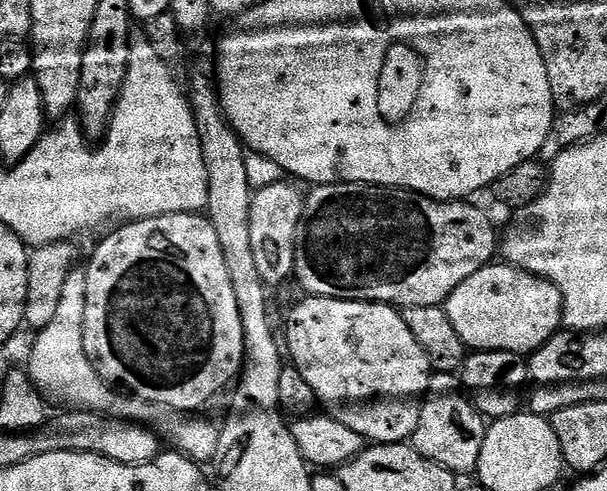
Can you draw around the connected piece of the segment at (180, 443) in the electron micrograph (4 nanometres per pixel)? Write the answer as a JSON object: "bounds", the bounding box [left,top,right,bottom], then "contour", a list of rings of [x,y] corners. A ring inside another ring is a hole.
{"bounds":[26,268,221,464],"contour":[[[73,268],[68,273],[66,288],[62,292],[62,304],[58,304],[58,313],[46,328],[35,335],[36,343],[32,346],[32,355],[28,358],[26,369],[32,382],[49,399],[57,398],[60,402],[69,402],[72,408],[83,408],[97,412],[111,411],[117,418],[129,422],[139,422],[153,428],[161,435],[168,434],[168,442],[173,451],[192,459],[197,464],[211,463],[218,452],[218,440],[221,427],[196,418],[195,413],[172,410],[162,404],[147,402],[135,396],[114,393],[113,387],[103,382],[98,372],[90,364],[84,347],[84,317],[86,316],[86,276],[84,270]],[[112,394],[116,394],[112,398]],[[112,406],[112,410],[110,409]]]}

